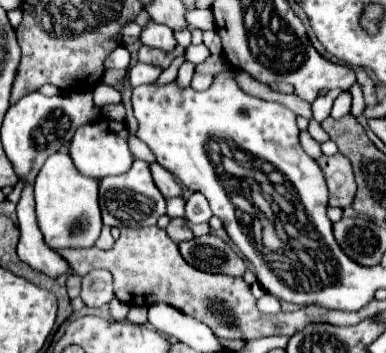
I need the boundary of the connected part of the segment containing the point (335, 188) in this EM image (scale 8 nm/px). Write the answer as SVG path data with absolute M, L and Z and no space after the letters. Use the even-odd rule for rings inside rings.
M336 153L332 157L322 155L320 159L316 159L316 163L320 165L328 183L328 191L330 191L328 205L340 207L340 209L350 207L352 197L356 193L356 181L354 181L350 161L342 153Z

